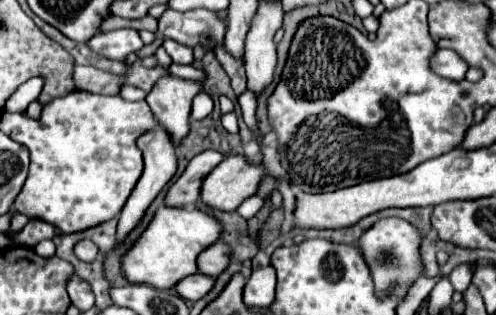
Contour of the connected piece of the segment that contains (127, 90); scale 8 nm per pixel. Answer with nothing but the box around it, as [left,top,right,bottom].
[118,85,146,101]

